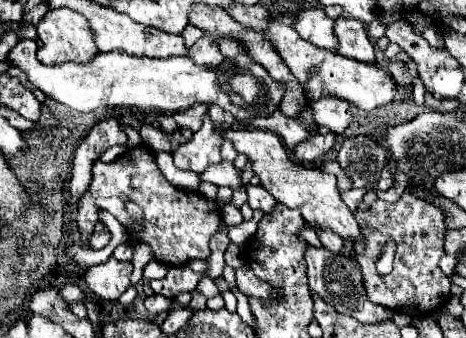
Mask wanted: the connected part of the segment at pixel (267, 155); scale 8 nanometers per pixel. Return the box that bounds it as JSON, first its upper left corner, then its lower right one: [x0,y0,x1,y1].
[222,129,360,243]

